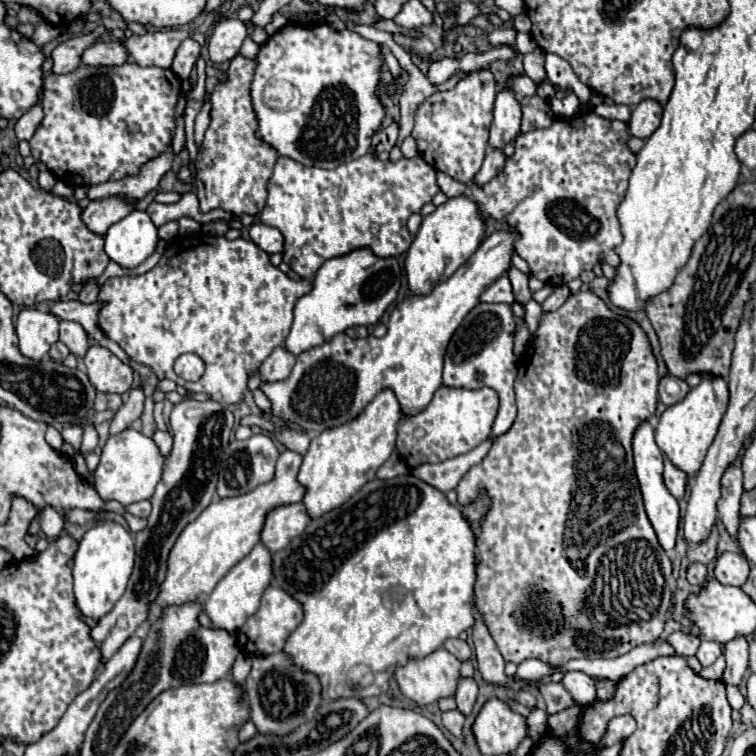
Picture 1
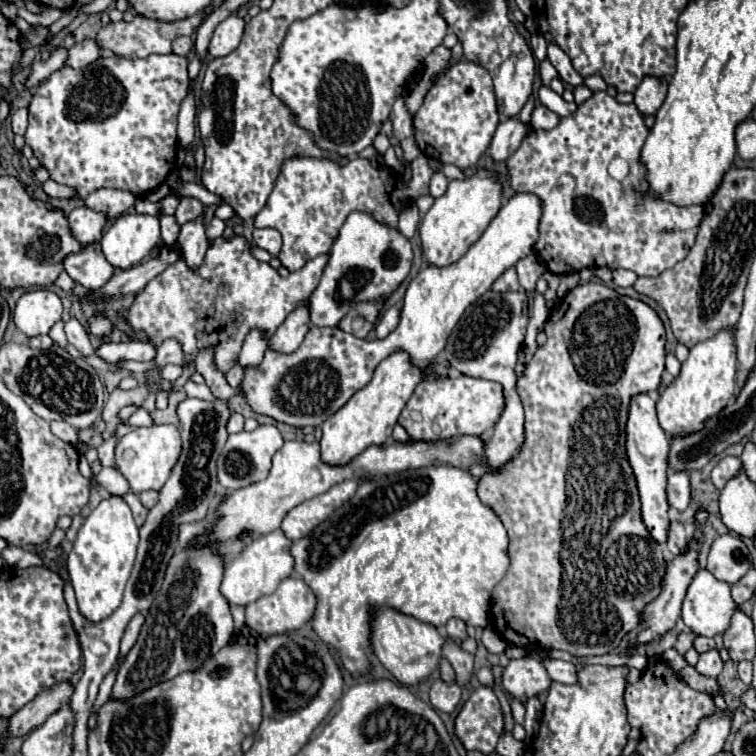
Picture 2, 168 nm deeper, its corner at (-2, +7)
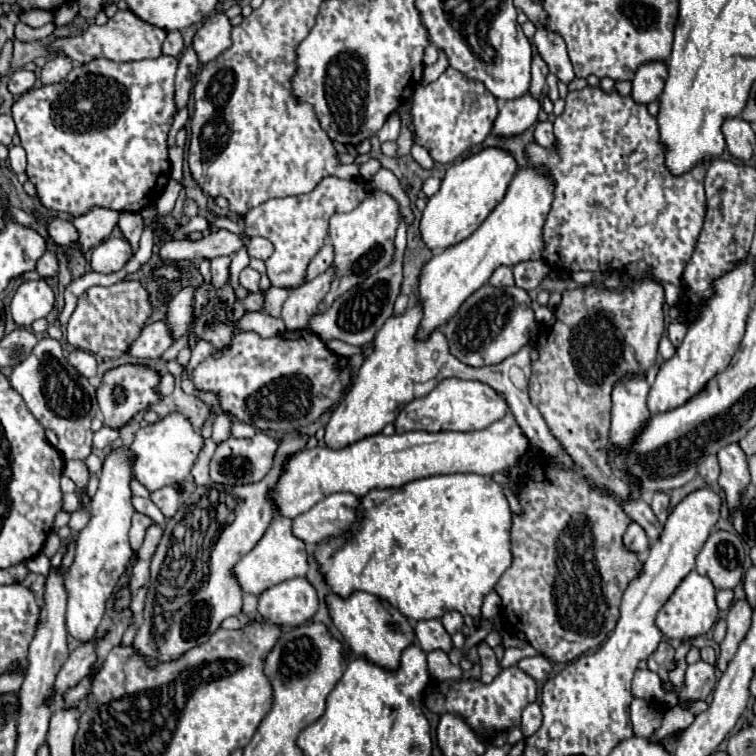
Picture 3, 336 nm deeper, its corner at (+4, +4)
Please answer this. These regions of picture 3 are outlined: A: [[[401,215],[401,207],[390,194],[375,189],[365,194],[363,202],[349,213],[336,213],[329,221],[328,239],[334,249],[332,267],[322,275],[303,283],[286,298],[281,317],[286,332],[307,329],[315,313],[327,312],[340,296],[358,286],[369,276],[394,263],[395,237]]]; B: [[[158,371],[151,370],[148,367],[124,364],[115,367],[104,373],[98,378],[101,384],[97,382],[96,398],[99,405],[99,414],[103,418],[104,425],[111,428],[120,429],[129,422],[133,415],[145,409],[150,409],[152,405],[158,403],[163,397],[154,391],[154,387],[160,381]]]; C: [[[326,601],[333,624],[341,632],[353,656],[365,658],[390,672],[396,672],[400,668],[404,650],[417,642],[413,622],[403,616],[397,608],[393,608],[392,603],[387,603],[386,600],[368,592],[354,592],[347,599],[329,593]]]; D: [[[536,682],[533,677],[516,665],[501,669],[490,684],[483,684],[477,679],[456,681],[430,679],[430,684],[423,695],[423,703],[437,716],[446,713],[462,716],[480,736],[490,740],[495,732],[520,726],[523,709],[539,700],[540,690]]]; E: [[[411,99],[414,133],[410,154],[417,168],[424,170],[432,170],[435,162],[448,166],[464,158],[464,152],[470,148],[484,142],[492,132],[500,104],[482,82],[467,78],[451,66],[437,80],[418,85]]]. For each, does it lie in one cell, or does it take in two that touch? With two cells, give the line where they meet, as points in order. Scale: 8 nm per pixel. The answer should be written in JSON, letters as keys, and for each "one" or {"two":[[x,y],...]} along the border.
{"A":{"two":[[332,267],[329,288],[318,303],[318,312]]},"B":"one","C":"one","D":"one","E":{"two":[[413,143],[420,145],[435,161]]}}

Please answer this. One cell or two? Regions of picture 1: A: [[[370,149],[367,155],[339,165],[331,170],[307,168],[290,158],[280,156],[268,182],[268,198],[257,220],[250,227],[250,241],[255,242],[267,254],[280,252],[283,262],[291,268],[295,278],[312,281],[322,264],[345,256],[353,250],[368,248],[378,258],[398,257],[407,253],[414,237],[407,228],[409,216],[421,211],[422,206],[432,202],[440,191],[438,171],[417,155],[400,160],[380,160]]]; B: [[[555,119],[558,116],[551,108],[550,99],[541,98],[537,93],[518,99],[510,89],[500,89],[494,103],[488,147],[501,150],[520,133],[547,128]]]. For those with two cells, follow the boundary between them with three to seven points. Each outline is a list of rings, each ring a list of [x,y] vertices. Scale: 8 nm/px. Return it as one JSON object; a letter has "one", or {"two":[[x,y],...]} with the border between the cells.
{"A":{"two":[[257,220],[272,225],[280,233],[283,239],[282,252]]},"B":{"two":[[518,99],[521,110],[519,123],[521,132]]}}

